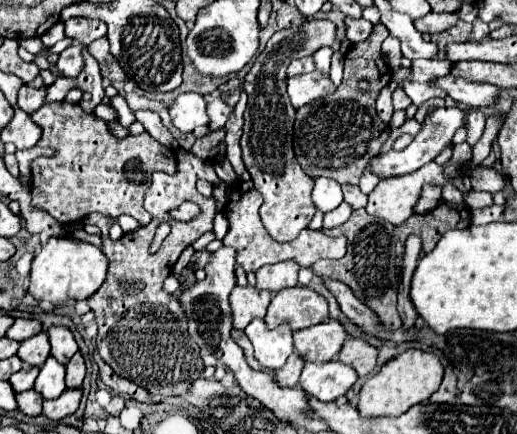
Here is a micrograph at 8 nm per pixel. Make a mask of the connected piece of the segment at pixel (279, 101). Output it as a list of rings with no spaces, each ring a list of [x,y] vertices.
[[[309,19],[299,27],[281,29],[269,41],[265,51],[255,59],[251,71],[245,77],[243,89],[249,95],[245,109],[245,127],[241,137],[243,161],[253,179],[255,189],[263,195],[261,219],[265,229],[275,241],[291,241],[301,229],[309,225],[317,207],[311,198],[313,179],[305,175],[293,153],[293,125],[295,109],[287,95],[287,67],[293,59],[313,55],[321,47],[331,47],[337,39],[335,23],[327,19]]]

